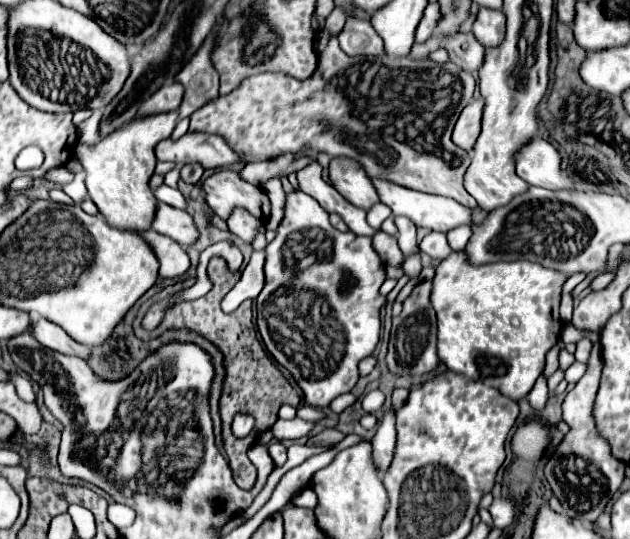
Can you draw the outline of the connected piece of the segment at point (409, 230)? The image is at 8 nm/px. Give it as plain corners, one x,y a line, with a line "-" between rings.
404,216
394,217
394,223
396,223
396,227
398,227
398,245
400,245
400,249
404,251
404,255
408,255
408,253
418,253
416,225

